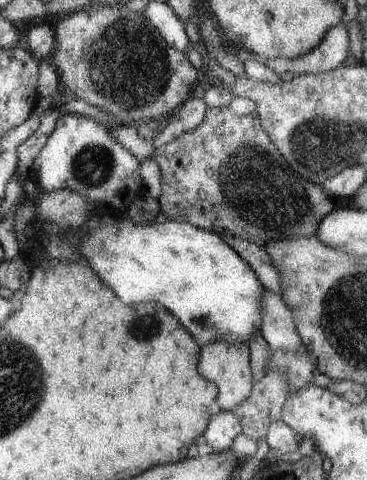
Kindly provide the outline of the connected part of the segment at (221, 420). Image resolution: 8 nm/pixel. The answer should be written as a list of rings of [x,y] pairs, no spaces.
[[[232,410],[220,411],[211,415],[202,437],[211,453],[220,453],[229,449],[233,437],[241,433],[238,418]]]

